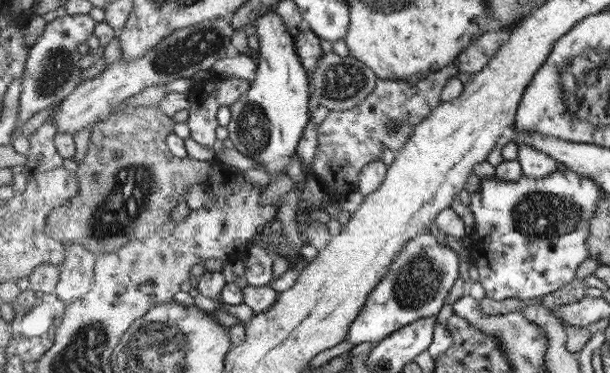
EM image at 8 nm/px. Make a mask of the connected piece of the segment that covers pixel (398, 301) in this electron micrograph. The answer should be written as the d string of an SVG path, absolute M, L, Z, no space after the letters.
M428 227L426 233L414 236L398 254L388 274L366 299L360 315L349 328L345 341L353 345L379 342L400 331L401 327L425 318L436 318L444 300L459 276L459 258L455 250L442 241L436 227Z

